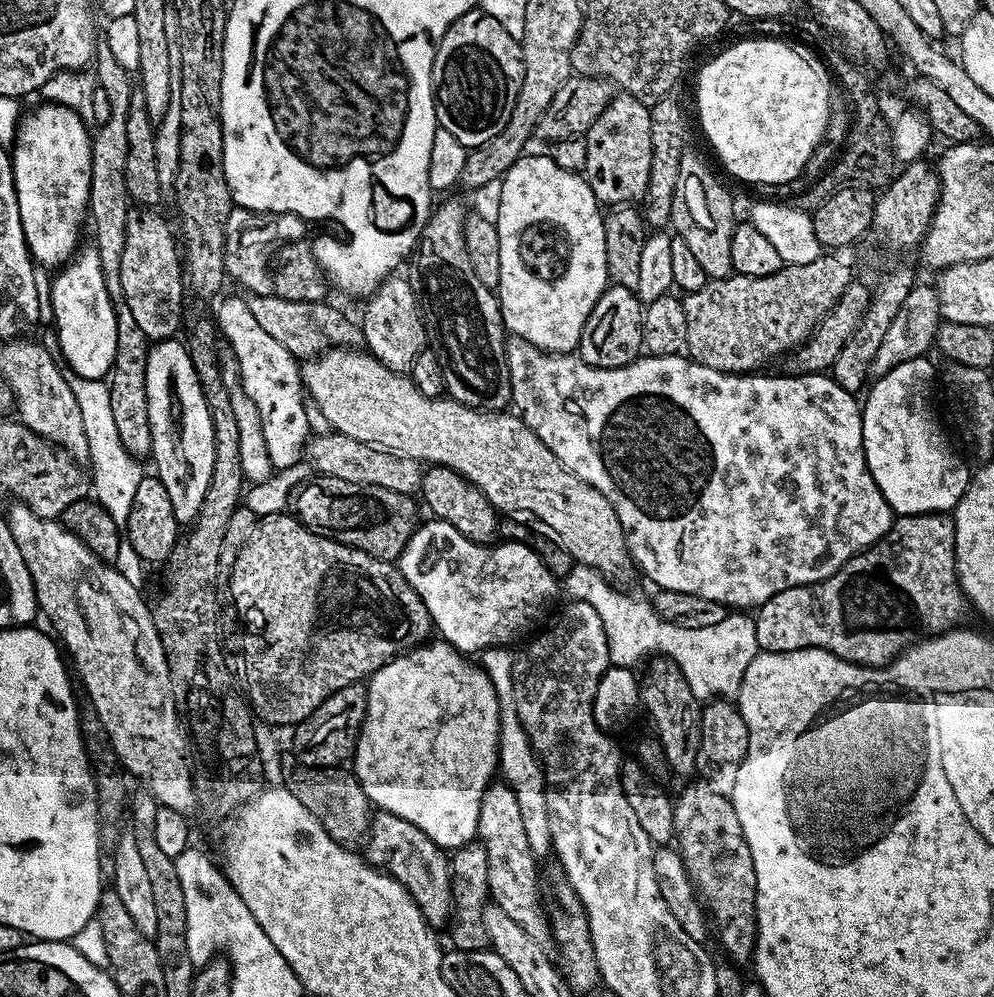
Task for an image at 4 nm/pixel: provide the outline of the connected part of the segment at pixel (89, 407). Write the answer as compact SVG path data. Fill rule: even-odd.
M71 375L68 379L68 385L77 399L78 408L82 413L82 426L86 429L86 440L88 446L88 462L90 471L90 488L93 499L103 506L110 514L115 524L124 530L128 527L130 508L133 506L135 491L144 475L144 470L140 468L141 464L137 457L132 456L122 444L122 437L118 433L118 426L115 425L114 413L111 411L110 392L107 383L104 380L82 379L77 375Z

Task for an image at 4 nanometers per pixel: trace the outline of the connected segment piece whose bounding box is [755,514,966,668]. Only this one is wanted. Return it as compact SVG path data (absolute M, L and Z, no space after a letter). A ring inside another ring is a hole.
M929 514L926 516L902 516L895 521L894 527L885 539L879 540L871 548L865 548L857 556L853 556L844 567L839 568L828 580L822 580L818 584L810 584L803 588L791 588L780 592L773 600L767 600L759 609L755 617L756 633L761 649L769 652L793 652L799 648L821 648L834 653L838 658L849 660L851 664L863 664L866 668L879 668L892 663L906 647L904 641L904 628L896 624L896 620L908 620L913 616L916 620L932 620L936 630L944 630L957 623L956 616L960 616L966 609L966 597L961 588L956 574L956 521L948 514Z

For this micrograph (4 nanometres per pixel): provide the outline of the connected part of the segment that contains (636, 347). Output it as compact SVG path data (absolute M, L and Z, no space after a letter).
M612 284L605 288L603 294L598 298L594 310L590 310L588 315L582 343L578 349L579 355L595 368L621 368L633 363L644 348L644 310L645 305L641 303L633 289L623 288L621 284Z

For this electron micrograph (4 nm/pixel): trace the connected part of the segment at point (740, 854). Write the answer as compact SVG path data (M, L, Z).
M699 783L686 785L681 790L680 797L678 795L675 797L676 835L674 840L695 887L707 905L709 902L712 906L710 918L714 923L715 932L717 930L720 934L720 942L724 946L725 954L733 960L729 960L733 965L741 966L740 964L746 963L751 958L752 951L757 951L758 948L758 877L754 870L752 845L746 842L742 834L742 822L738 822L738 814L734 810L731 799L724 792L714 790L712 784Z

